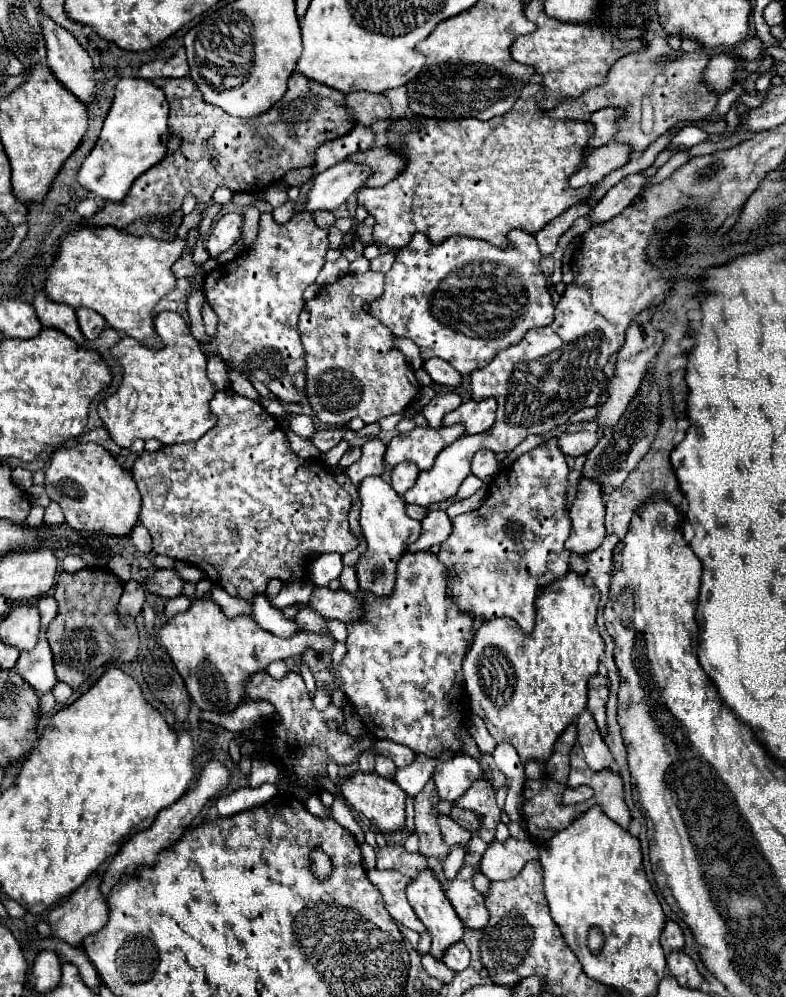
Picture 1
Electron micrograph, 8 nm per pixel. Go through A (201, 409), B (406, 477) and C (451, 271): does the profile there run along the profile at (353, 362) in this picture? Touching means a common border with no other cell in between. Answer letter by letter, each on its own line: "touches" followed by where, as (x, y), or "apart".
A: apart
B: apart
C: touches (382, 323)

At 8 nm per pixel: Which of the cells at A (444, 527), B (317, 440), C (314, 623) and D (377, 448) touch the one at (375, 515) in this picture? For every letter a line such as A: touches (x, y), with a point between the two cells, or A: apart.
A: touches (418, 536)
B: apart
C: apart
D: touches (367, 477)

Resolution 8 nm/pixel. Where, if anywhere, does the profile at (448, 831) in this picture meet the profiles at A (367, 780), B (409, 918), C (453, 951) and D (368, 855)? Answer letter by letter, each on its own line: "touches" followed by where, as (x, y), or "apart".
A: apart
B: apart
C: apart
D: apart

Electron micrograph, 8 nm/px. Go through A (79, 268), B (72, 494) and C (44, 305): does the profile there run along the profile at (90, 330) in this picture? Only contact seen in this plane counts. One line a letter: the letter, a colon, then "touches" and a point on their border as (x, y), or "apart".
A: touches (95, 311)
B: apart
C: touches (79, 327)

